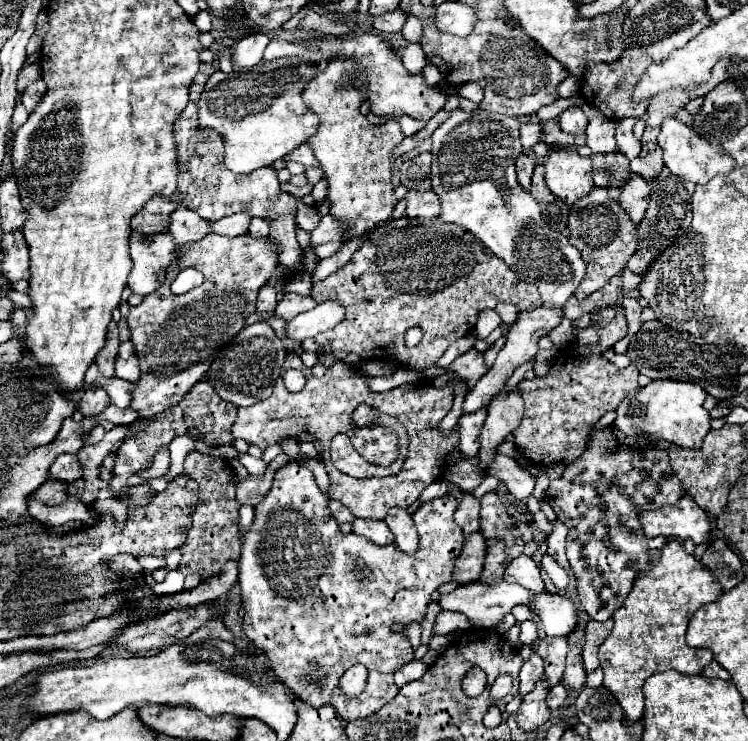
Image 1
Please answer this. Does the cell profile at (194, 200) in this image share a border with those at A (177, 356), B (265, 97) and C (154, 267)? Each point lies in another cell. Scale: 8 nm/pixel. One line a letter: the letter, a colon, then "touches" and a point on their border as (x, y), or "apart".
A: touches (275, 246)
B: touches (219, 134)
C: touches (146, 232)

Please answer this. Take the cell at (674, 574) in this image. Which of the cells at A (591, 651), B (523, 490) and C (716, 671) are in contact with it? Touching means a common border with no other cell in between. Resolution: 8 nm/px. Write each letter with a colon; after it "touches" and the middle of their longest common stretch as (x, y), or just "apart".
A: touches (603, 641)
B: apart
C: touches (706, 666)

